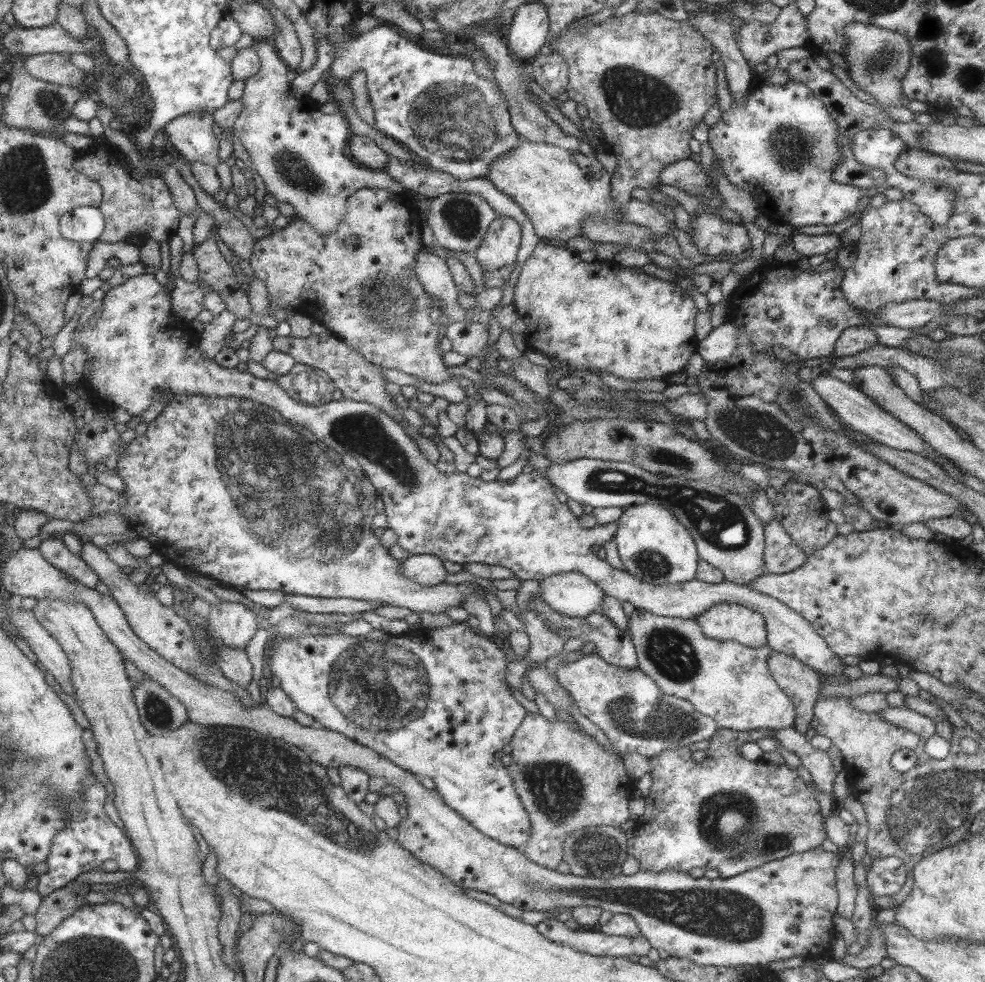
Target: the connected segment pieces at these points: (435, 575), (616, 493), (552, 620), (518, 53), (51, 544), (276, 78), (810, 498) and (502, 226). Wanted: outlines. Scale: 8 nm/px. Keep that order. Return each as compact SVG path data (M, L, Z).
M428 554L411 555L401 561L401 574L421 586L435 586L445 582L447 571L440 557Z
M578 458L565 464L550 466L544 470L546 480L557 485L557 488L567 495L567 498L575 500L581 505L595 508L629 507L633 504L657 504L663 506L673 514L681 524L685 525L685 530L692 533L693 540L696 541L697 550L701 560L717 567L721 571L725 581L738 585L749 584L757 576L761 576L764 570L763 548L764 548L764 526L753 514L749 504L743 497L725 491L721 487L710 485L697 480L687 481L679 476L665 476L662 478L658 474L646 472L633 464L627 462L603 461L592 458Z
M537 594L530 596L528 604L528 611L526 612L535 612L537 617L545 623L545 627L551 629L553 635L557 635L557 637L563 639L563 642L566 642L567 639L571 637L579 637L583 639L584 642L592 642L594 652L609 664L629 670L637 669L636 649L633 648L631 636L615 627L615 625L609 619L605 619L605 616L601 613L597 612L585 617L568 618L548 608Z
M523 4L513 14L511 23L504 31L503 37L506 47L512 56L521 61L530 61L539 51L539 48L547 44L549 18L548 10L542 4Z
M44 537L37 548L51 564L73 579L77 579L89 588L97 586L100 580L97 572L80 555L73 554L60 537Z
M255 42L255 52L258 56L259 70L249 78L244 80L244 89L242 93L241 112L233 123L232 134L241 146L245 148L249 160L253 163L255 172L263 180L267 193L269 193L276 202L287 202L294 208L294 218L307 221L317 235L329 235L335 231L341 215L345 213L347 198L359 188L383 188L389 192L404 192L399 182L393 180L385 170L377 169L373 172L355 168L343 154L343 146L347 144L349 138L349 128L345 115L341 111L335 113L324 113L315 108L303 108L305 102L303 98L297 100L289 94L289 82L287 82L287 66L279 60L279 55L275 46L269 42Z
M790 477L783 481L781 491L775 495L772 509L775 514L774 519L781 523L781 527L791 537L793 544L807 556L814 550L823 548L838 534L835 528L836 524L827 518L828 509L824 506L819 491L796 477Z
M497 216L488 226L483 240L475 248L475 260L485 271L495 271L515 262L520 248L520 224L511 217Z

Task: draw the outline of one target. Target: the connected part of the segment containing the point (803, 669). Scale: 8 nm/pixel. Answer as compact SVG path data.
M775 652L769 653L768 668L779 687L795 704L794 729L805 733L813 718L813 705L819 698L824 677L797 659Z

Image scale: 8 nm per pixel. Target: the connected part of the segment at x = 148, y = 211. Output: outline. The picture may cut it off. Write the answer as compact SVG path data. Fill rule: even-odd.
M97 138L86 150L79 151L76 168L89 178L97 181L104 189L100 209L106 218L106 229L100 240L103 242L128 242L133 235L139 236L141 242L153 238L158 244L169 241L177 230L180 214L173 205L173 199L163 180L157 178L154 172L147 172L143 180L133 178L128 161L121 150L113 146L105 138Z

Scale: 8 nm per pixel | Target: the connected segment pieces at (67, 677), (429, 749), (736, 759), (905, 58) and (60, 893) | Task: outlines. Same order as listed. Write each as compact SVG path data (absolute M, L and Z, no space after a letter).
M17 598L7 600L6 612L17 626L19 634L23 636L26 644L32 649L36 658L52 674L62 691L77 699L77 691L73 684L73 667L67 657L67 652L61 643L39 623L33 610L23 610Z
M466 622L452 623L449 626L441 626L433 630L427 630L425 627L416 625L409 627L400 635L383 631L370 631L365 636L345 635L341 632L325 635L301 634L301 636L286 637L281 642L275 642L268 649L267 658L269 658L269 669L271 680L279 682L279 688L287 695L287 698L293 702L295 708L307 716L311 716L317 726L330 731L337 731L349 740L383 755L393 764L398 765L404 771L411 773L418 778L431 778L433 780L438 795L444 804L454 810L468 821L478 832L484 836L491 837L492 840L499 841L500 844L508 845L511 848L522 846L531 836L531 822L527 820L528 814L521 808L520 798L517 798L517 792L513 792L513 787L509 788L509 774L505 772L503 764L497 762L495 768L495 752L501 750L509 740L511 734L516 732L520 726L521 720L525 718L525 710L513 699L513 695L507 691L507 681L505 681L505 666L507 658L500 649L500 644L493 638L481 636L473 632Z
M719 728L715 730L715 734L710 738L707 749L704 750L705 757L701 761L693 760L691 751L689 751L689 745L677 747L676 749L667 749L661 751L657 757L651 756L648 758L649 762L651 762L652 785L649 787L648 794L643 796L645 812L643 816L635 820L633 836L627 839L627 855L639 862L639 871L658 874L665 870L673 870L675 872L687 873L691 868L697 867L704 870L715 870L721 875L722 879L727 879L794 853L822 848L821 844L825 844L825 839L827 838L825 831L826 819L825 816L821 816L821 800L817 800L817 796L815 796L816 792L813 790L813 782L805 776L804 771L800 768L788 768L785 763L772 764L763 758L759 760L745 760L739 754L739 746L765 736L768 736L765 729L739 732L727 728Z
M853 22L844 29L847 46L841 54L845 63L845 72L857 85L857 88L868 92L879 104L884 106L904 106L907 108L909 99L901 90L901 77L909 71L909 59L912 49L909 40L899 36L893 30L877 28L871 24Z
M73 880L73 882L57 890L54 894L42 898L41 904L34 915L37 922L35 930L39 933L39 936L44 938L51 934L66 918L73 916L77 910L87 906L87 896L89 894L91 894L91 884L89 882Z

